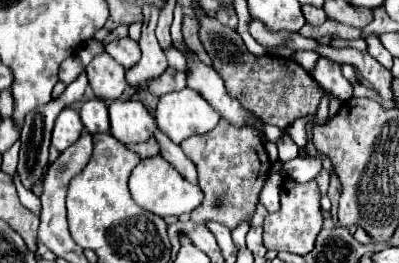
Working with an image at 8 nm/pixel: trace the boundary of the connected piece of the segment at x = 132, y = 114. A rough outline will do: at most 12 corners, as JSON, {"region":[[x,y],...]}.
{"region":[[142,102],[108,106],[110,134],[122,144],[154,136],[154,118]]}

